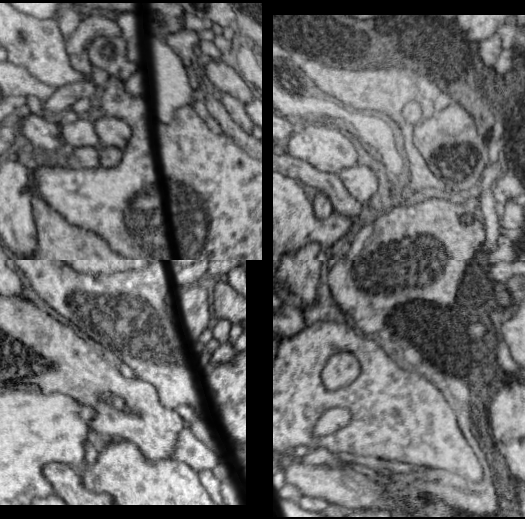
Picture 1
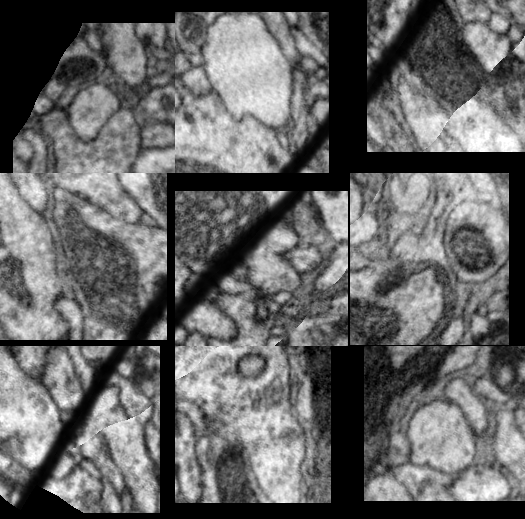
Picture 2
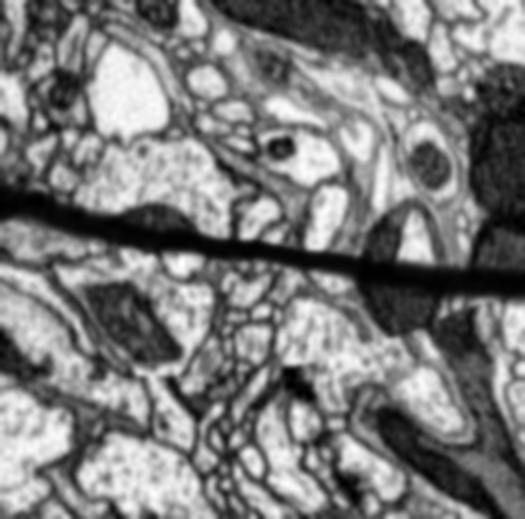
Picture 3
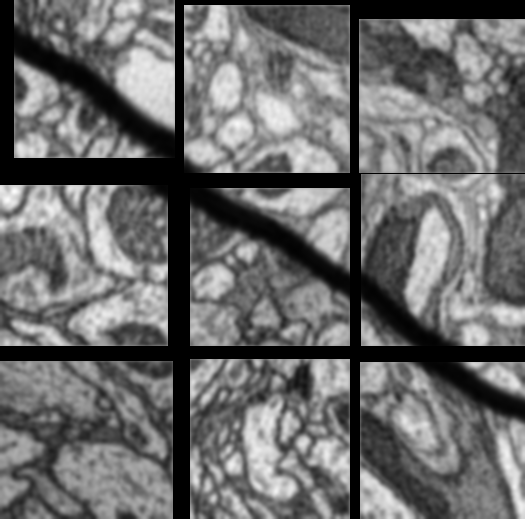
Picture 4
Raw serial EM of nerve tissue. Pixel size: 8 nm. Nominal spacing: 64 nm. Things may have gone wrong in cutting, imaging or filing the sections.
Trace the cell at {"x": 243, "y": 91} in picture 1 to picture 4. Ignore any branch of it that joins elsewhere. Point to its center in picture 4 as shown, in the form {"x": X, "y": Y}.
{"x": 225, "y": 85}

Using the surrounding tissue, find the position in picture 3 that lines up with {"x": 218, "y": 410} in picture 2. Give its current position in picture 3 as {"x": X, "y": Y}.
{"x": 366, "y": 403}

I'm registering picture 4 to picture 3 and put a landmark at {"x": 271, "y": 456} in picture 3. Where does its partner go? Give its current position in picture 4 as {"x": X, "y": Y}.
{"x": 256, "y": 461}

